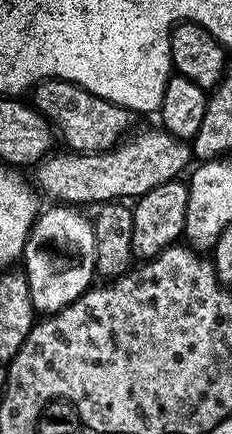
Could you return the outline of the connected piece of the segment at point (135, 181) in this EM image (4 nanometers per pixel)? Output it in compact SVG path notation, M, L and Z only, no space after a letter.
M163 127L144 128L133 131L131 135L120 141L116 147L106 150L105 152L73 152L71 150L57 151L55 154L49 154L35 165L36 180L34 184L41 193L53 196L53 201L65 202L70 206L99 206L109 200L123 201L124 196L139 198L146 195L154 186L162 186L162 182L170 182L181 175L180 171L184 167L187 169L193 163L194 157L189 141L179 140L169 132L164 131Z

